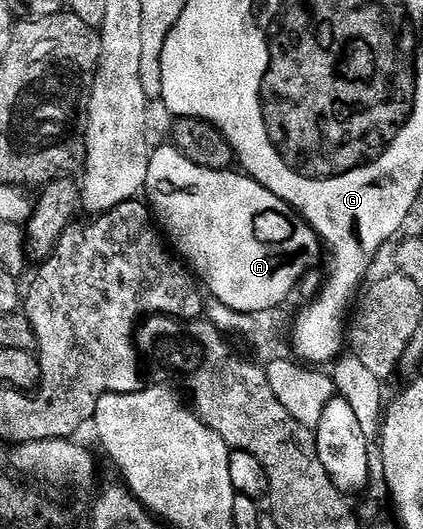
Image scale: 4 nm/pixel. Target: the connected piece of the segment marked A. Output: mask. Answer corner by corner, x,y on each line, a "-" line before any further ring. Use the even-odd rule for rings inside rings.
165,143
165,145
156,146
152,152
149,161
149,170
146,173
146,185
144,187
144,194
151,208
160,228
164,231
168,242
172,248
176,250
178,256
190,267
190,270
200,279
208,294
227,307
241,313
253,313
255,311
272,312
273,308
285,302
295,285
304,280
304,277
315,267
313,266
323,255
323,246
316,237
316,233
294,210
287,202
281,201
276,194
271,193
264,186
261,186
251,176
241,171
213,171
202,169
199,165
194,165
189,161
179,150
172,144

